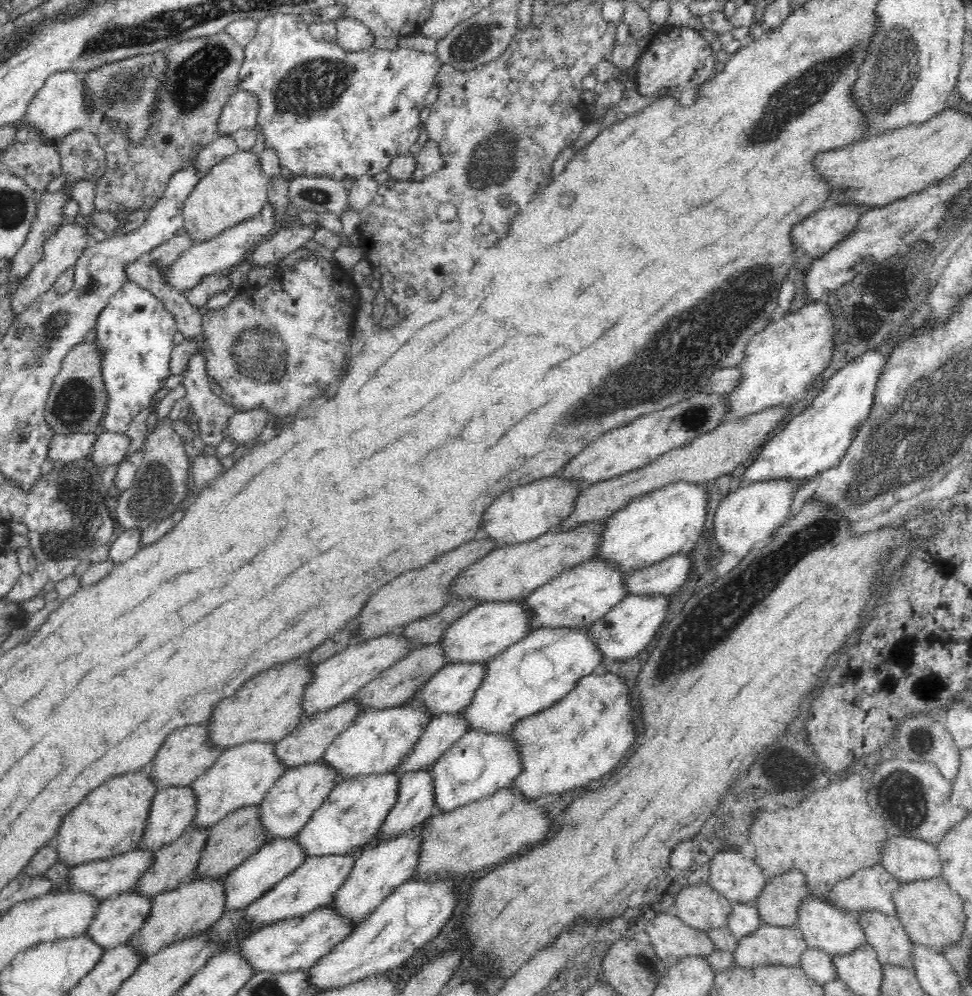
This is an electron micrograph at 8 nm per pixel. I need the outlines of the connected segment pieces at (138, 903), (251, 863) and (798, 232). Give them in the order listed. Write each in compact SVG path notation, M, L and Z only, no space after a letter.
M128 890L99 901L85 934L104 951L125 944L147 917L151 900Z
M293 838L286 840L276 839L264 843L256 852L236 868L233 868L223 881L223 905L226 910L244 908L247 904L260 898L273 884L279 883L289 872L292 872L305 860L303 852L297 848Z
M858 206L816 210L792 226L790 242L796 252L819 257L852 232L860 212L862 208Z

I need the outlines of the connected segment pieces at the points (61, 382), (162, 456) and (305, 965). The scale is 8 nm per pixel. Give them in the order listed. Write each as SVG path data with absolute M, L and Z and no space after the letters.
M83 341L70 349L54 378L44 405L46 424L54 435L96 433L100 429L106 397L97 348L93 342Z
M169 418L159 420L143 444L143 459L134 475L133 484L120 492L116 500L116 522L123 531L142 533L155 523L162 523L184 504L188 497L192 454L184 451L183 442Z
M325 905L318 910L308 912L306 916L284 920L246 935L235 951L255 973L307 972L321 956L330 952L333 946L351 932L352 928L349 928L349 924Z

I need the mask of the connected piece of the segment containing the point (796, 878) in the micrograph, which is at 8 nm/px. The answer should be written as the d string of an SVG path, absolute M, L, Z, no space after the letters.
M794 869L766 876L760 894L755 898L759 920L772 925L797 924L799 902L813 896L807 892L804 875Z

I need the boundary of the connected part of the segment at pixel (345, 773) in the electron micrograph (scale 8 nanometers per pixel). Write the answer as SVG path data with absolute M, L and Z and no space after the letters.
M409 703L386 710L366 710L325 748L320 760L340 781L392 773L399 758L417 742L430 719L432 716L425 710Z

